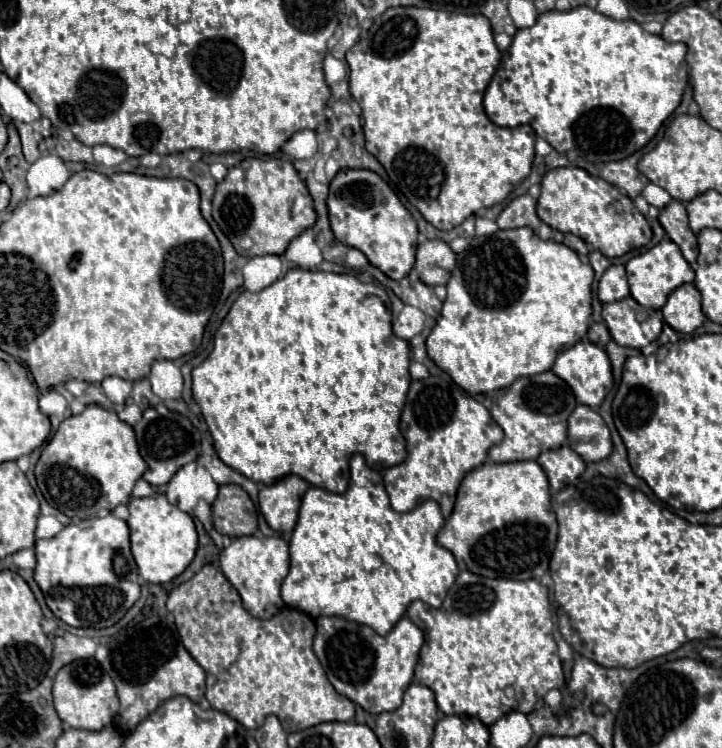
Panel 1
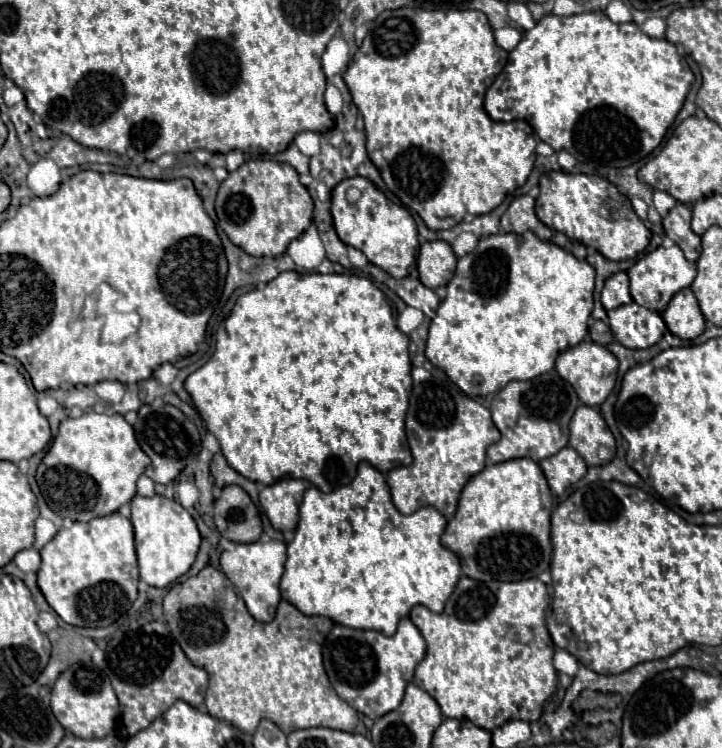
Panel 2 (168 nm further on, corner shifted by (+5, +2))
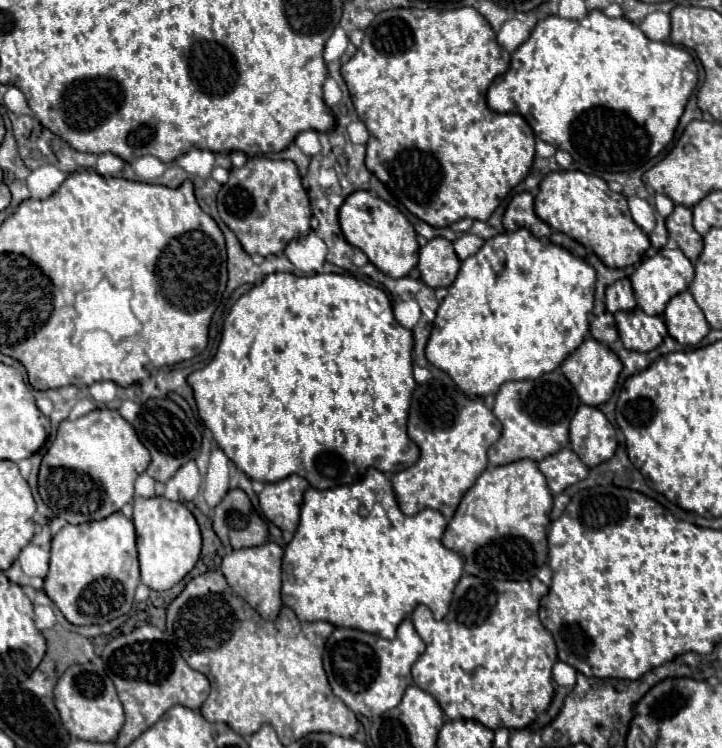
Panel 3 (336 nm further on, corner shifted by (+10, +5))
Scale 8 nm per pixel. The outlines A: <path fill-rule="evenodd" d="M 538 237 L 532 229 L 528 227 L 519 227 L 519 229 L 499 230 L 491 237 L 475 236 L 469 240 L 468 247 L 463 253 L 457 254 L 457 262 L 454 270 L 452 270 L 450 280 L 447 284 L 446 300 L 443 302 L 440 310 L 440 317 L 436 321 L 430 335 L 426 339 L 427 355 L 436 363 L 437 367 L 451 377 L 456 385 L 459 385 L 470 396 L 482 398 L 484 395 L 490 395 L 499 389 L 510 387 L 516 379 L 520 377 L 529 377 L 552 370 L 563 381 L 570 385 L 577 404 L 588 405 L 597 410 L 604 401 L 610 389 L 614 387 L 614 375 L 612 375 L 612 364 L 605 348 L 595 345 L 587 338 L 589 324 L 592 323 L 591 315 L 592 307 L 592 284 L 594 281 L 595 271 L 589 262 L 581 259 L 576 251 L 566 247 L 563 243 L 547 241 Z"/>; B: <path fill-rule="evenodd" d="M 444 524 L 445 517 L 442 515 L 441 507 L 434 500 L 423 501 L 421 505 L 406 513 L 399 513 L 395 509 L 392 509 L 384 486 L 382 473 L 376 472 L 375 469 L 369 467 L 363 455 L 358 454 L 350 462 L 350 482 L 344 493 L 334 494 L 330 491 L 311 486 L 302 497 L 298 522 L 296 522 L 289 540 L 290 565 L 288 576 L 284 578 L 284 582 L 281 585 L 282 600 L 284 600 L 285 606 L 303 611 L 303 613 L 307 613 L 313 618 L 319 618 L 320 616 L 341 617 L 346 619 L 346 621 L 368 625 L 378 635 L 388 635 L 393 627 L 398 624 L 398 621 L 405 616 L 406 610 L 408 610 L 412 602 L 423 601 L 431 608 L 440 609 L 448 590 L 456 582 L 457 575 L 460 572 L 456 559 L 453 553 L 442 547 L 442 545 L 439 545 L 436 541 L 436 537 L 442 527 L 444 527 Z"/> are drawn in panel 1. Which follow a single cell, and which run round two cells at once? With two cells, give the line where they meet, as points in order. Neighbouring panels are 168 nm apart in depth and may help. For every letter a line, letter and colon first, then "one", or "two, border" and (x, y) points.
A: two, border (586, 338), (583, 337), (564, 348), (555, 357), (551, 366), (552, 369)
B: one

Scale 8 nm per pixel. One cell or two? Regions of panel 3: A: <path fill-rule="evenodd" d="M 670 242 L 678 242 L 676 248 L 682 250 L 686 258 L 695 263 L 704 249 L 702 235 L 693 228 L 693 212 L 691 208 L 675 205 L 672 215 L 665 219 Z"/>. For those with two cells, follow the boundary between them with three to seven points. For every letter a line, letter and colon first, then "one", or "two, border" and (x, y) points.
A: one

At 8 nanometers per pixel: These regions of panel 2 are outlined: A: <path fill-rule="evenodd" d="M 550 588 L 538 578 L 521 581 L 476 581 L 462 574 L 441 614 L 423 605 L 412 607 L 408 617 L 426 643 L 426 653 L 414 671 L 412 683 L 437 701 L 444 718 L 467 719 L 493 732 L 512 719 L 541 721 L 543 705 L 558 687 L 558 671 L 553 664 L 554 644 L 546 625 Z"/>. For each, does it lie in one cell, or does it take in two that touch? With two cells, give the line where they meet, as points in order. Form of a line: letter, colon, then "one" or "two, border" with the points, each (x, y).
A: one

